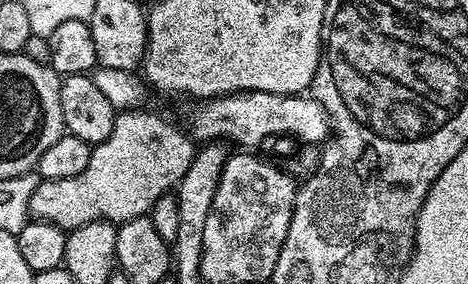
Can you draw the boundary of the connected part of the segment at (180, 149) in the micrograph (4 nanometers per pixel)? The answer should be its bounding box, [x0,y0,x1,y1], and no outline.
[29,108,198,232]

